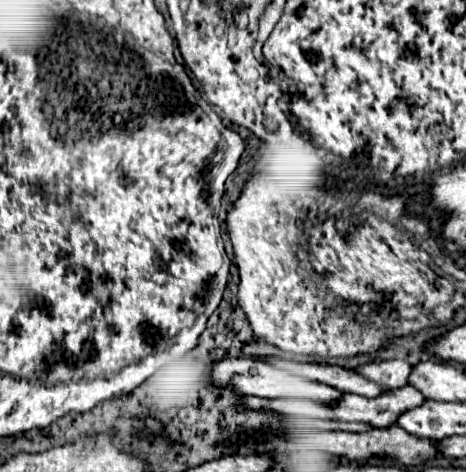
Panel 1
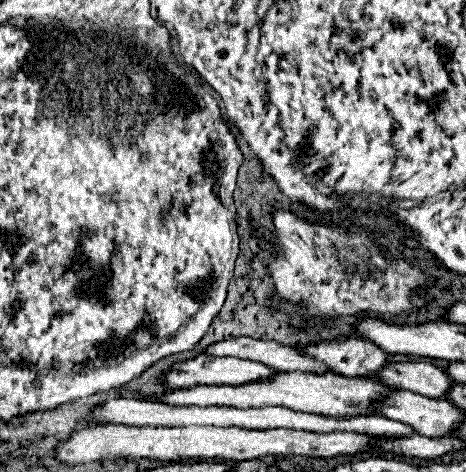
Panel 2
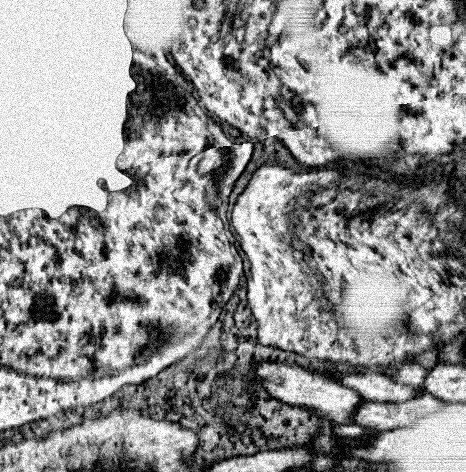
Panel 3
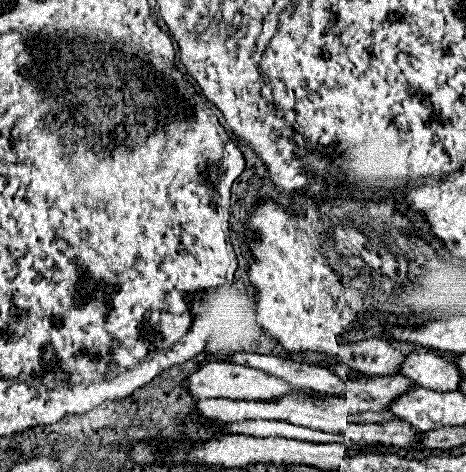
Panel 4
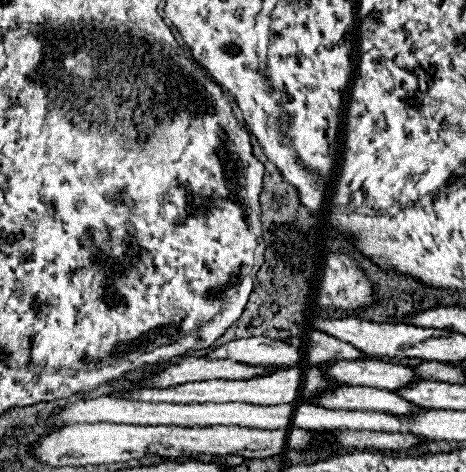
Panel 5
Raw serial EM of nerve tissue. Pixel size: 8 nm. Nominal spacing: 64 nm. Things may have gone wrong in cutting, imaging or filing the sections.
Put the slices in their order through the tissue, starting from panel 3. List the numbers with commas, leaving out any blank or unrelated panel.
3, 1, 4, 2, 5

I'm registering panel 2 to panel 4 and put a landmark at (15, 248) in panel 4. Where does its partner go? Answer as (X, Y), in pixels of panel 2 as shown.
(15, 238)

